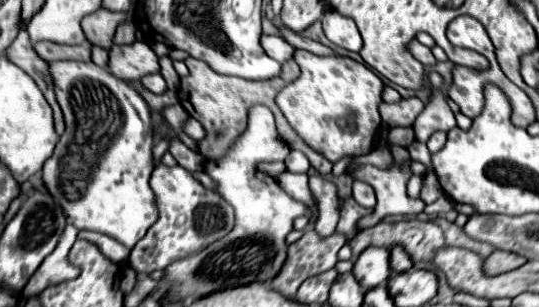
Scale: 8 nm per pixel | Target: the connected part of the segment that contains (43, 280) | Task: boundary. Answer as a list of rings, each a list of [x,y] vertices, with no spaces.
[[[75,226],[65,228],[53,254],[37,268],[37,272],[29,278],[29,282],[25,284],[23,290],[45,290],[51,284],[59,284],[59,282],[63,282],[67,278],[75,278],[79,274],[79,270],[69,266],[69,260],[67,260],[67,254],[69,254],[77,234],[79,234],[79,230]]]

